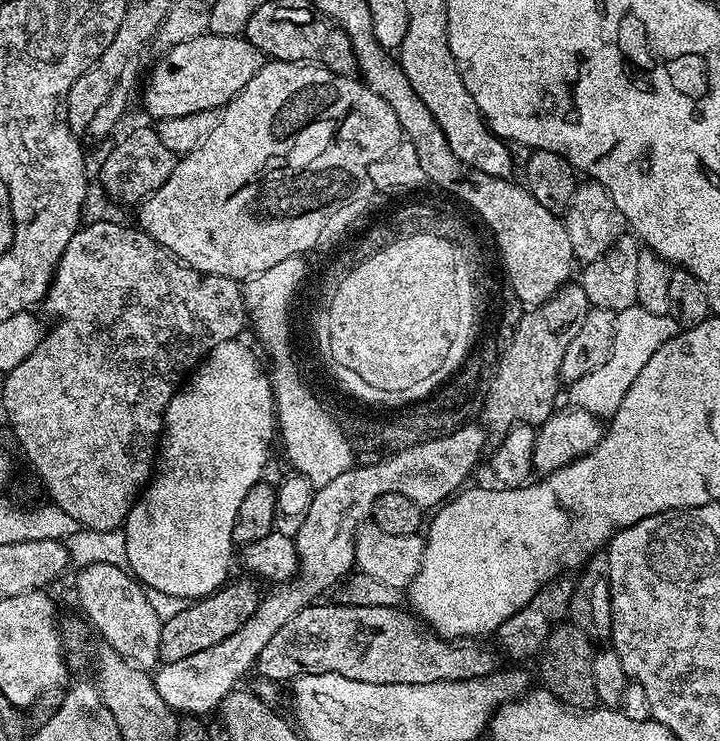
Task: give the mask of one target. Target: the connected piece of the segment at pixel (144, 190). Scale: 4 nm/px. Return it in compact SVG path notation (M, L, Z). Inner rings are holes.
M155 127L140 128L129 136L124 136L108 152L108 157L100 164L100 184L108 196L121 200L124 204L139 205L153 196L170 178L174 170L177 153L166 150L162 146L162 138L158 138Z

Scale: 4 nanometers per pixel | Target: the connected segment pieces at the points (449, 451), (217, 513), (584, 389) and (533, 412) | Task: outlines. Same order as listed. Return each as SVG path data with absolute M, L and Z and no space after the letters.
M469 422L460 429L459 433L415 444L406 450L398 450L393 456L385 456L384 459L373 464L353 466L342 474L338 474L334 482L326 482L326 486L316 488L312 494L310 511L306 513L306 522L302 522L302 530L298 530L294 538L299 564L298 575L283 584L275 585L271 589L273 592L265 591L261 595L260 604L254 610L254 614L242 627L234 630L230 638L222 638L222 642L210 646L210 650L198 650L198 654L190 654L190 658L182 658L182 662L161 663L155 669L154 679L162 702L173 712L183 714L185 717L204 718L207 712L215 713L226 694L230 694L239 685L236 683L240 678L246 672L251 673L255 669L258 654L262 654L266 642L270 642L270 638L274 638L274 634L282 630L282 626L286 626L286 622L290 622L294 614L298 614L310 604L317 603L323 597L320 595L327 588L334 587L335 589L353 571L356 562L354 554L356 532L360 525L371 517L374 502L387 492L400 492L424 510L430 510L436 504L445 503L450 496L461 491L469 483L468 475L475 470L476 463L479 462L480 455L484 452L484 436L486 437L485 429L479 423Z
M235 339L214 346L214 350L208 352L195 371L189 375L186 383L170 398L164 411L164 430L160 437L152 478L144 485L143 492L136 497L136 504L128 511L128 516L122 525L126 538L127 571L131 572L145 589L172 596L175 600L191 602L200 599L201 596L211 596L217 588L224 587L229 579L228 567L231 566L232 560L234 564L232 531L236 525L238 506L242 506L242 498L246 498L250 486L261 483L263 476L260 475L268 464L268 451L272 448L272 440L274 444L274 401L269 373L263 363L260 365L256 361L255 354L246 345L240 343L239 339Z
M641 304L630 306L626 310L616 313L616 337L614 350L610 350L610 358L598 366L598 370L590 370L590 374L571 381L568 392L571 407L581 408L590 414L601 418L611 418L616 415L618 406L626 398L626 390L634 386L634 378L642 371L642 366L650 362L654 350L662 346L670 338L681 332L680 326L668 314L650 314Z
M569 282L563 284L545 304L538 304L534 310L526 313L527 320L518 322L520 332L515 332L516 343L509 348L508 355L499 353L494 371L486 384L486 395L482 400L482 416L484 412L482 424L491 435L493 432L496 438L504 437L516 424L533 426L545 424L553 412L557 411L556 395L559 394L560 387L562 387L560 378L562 354L566 354L566 346L570 346L570 341L578 335L578 330L586 318L589 307L586 290L582 290L579 282Z

